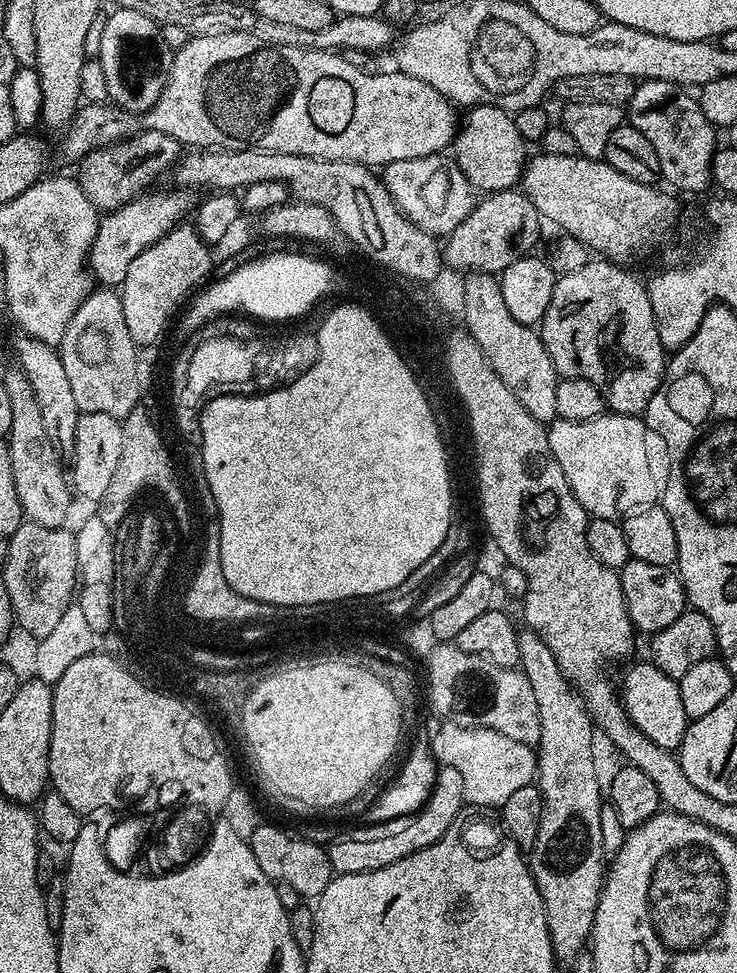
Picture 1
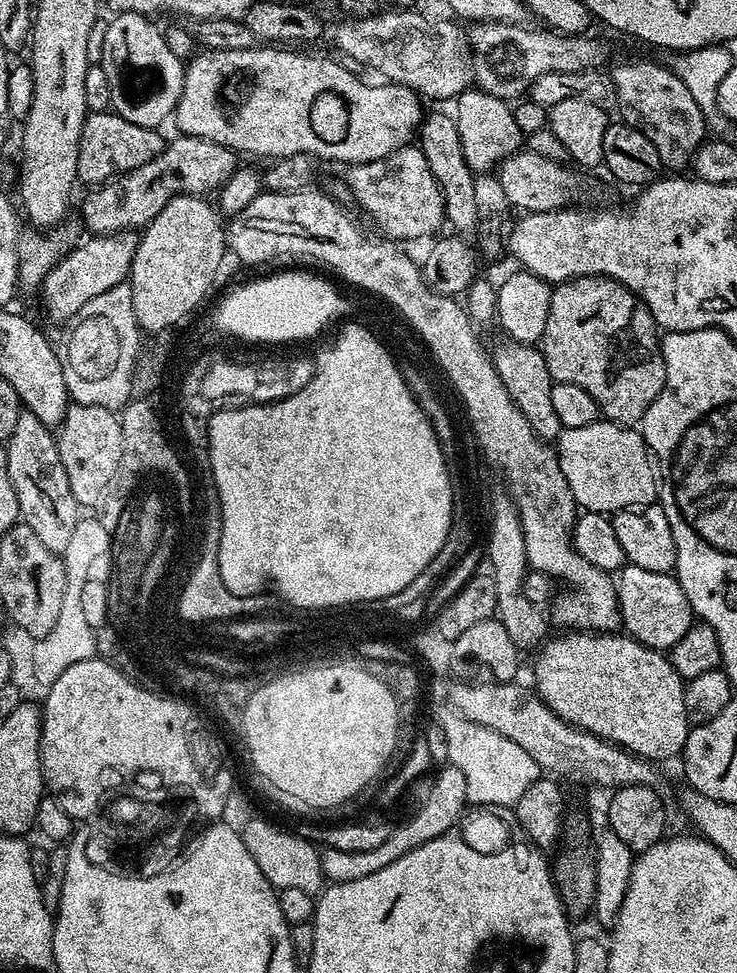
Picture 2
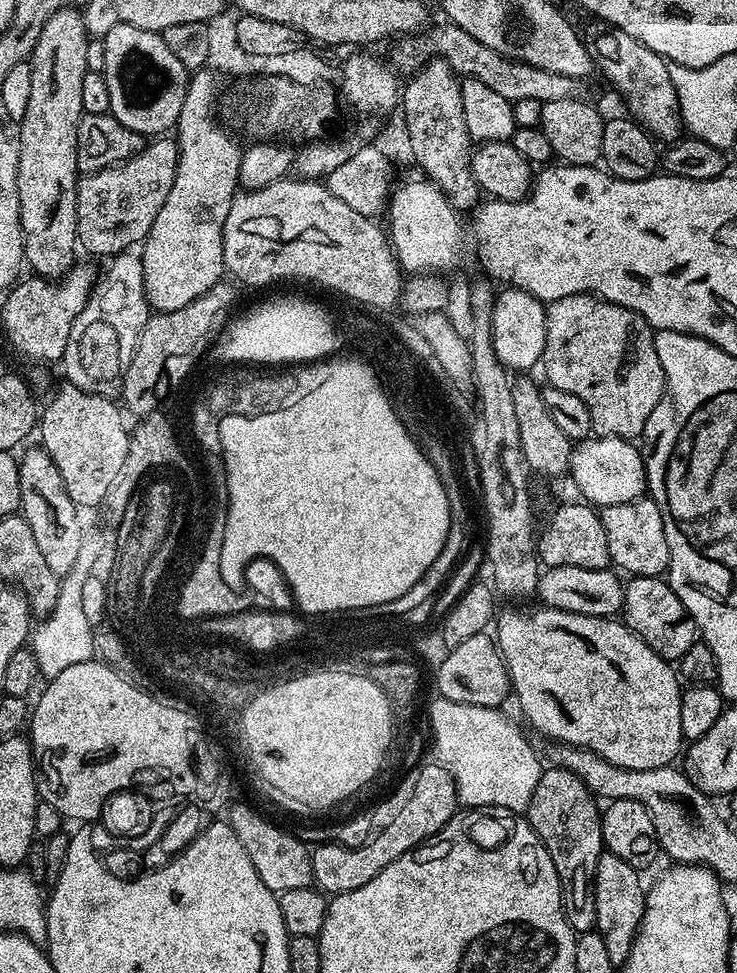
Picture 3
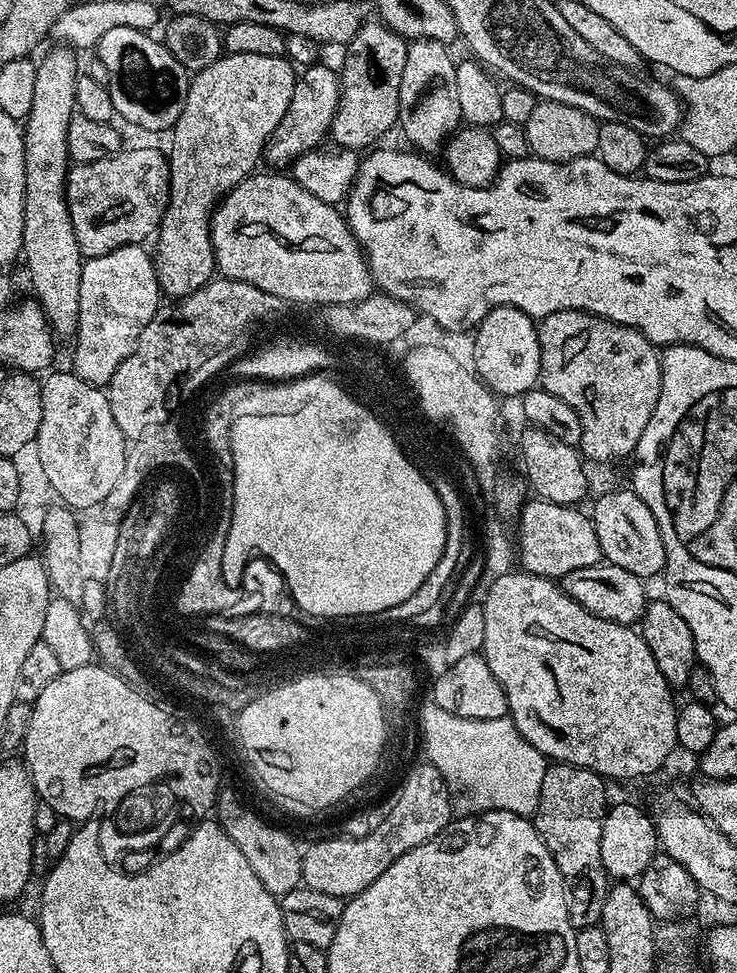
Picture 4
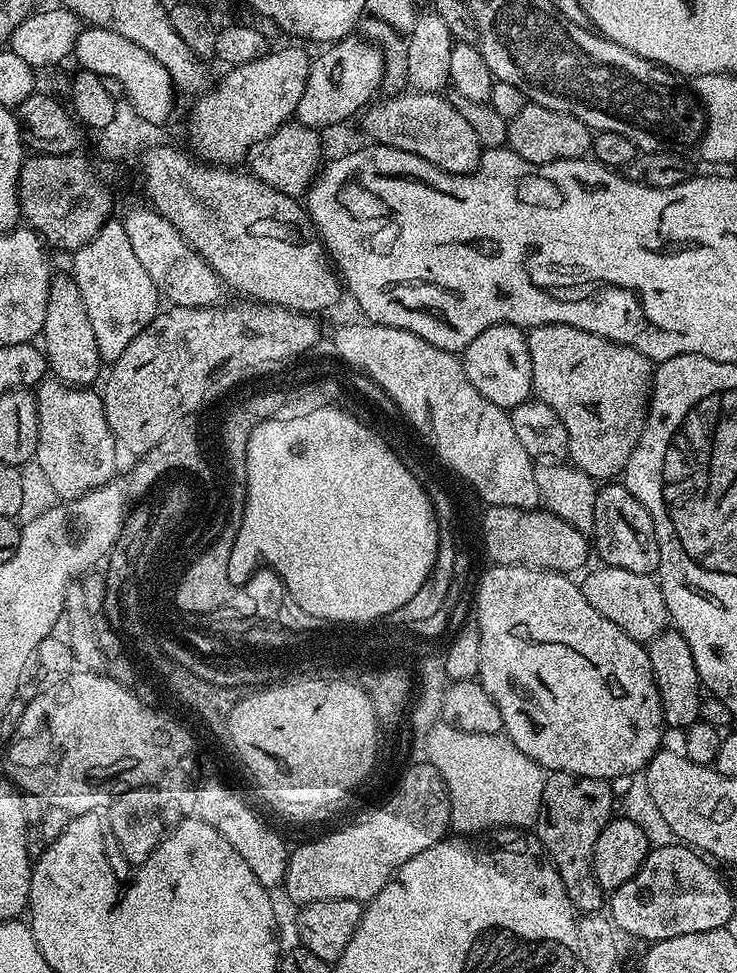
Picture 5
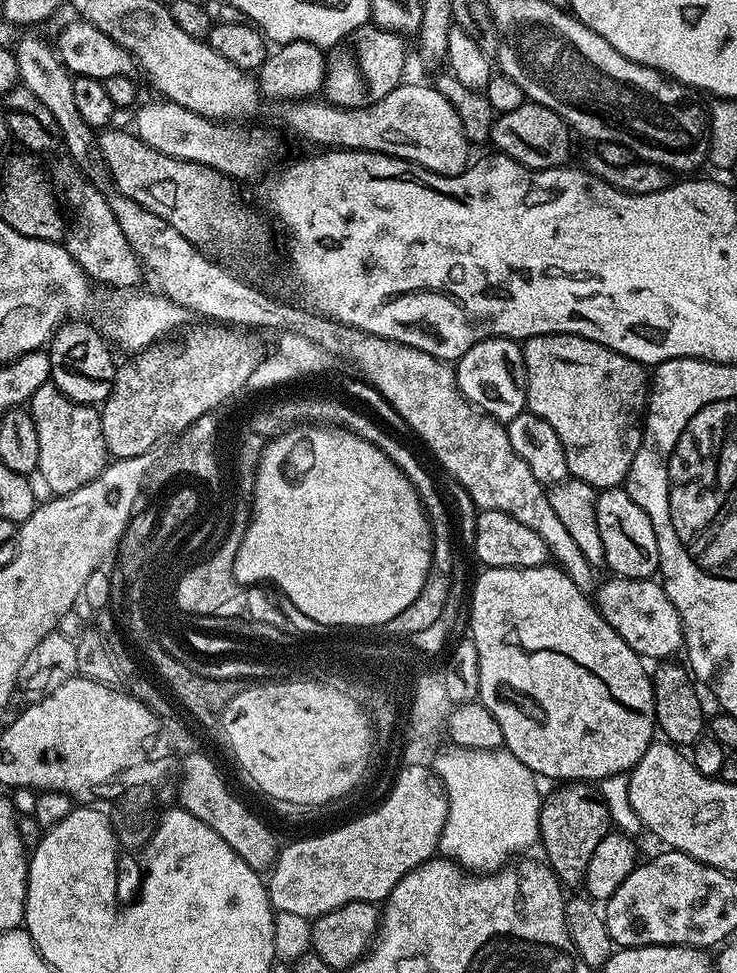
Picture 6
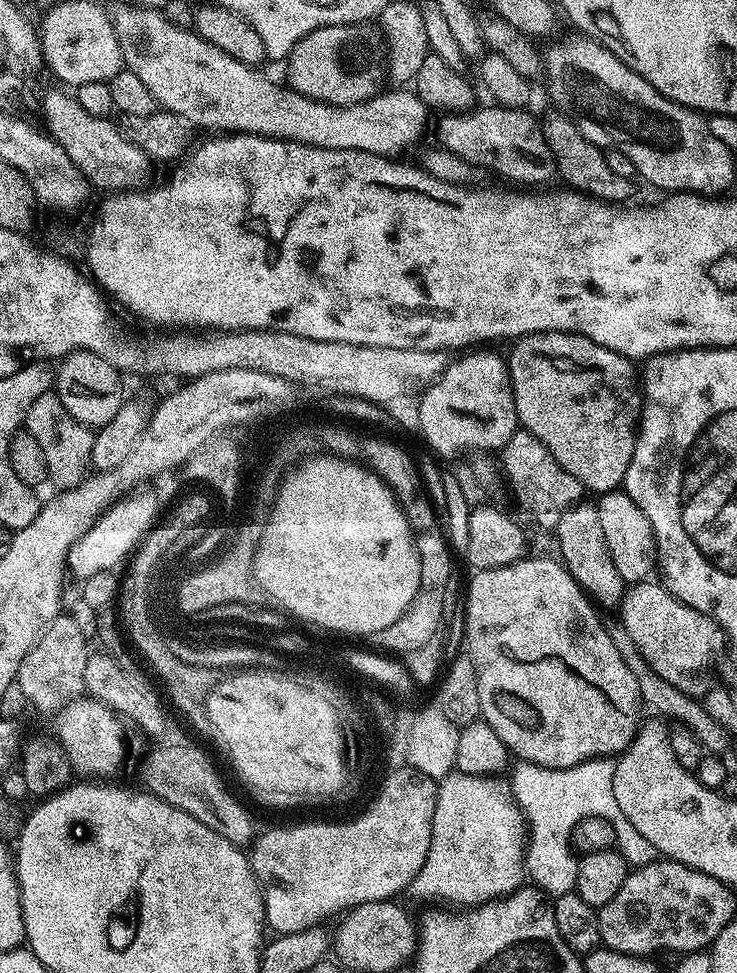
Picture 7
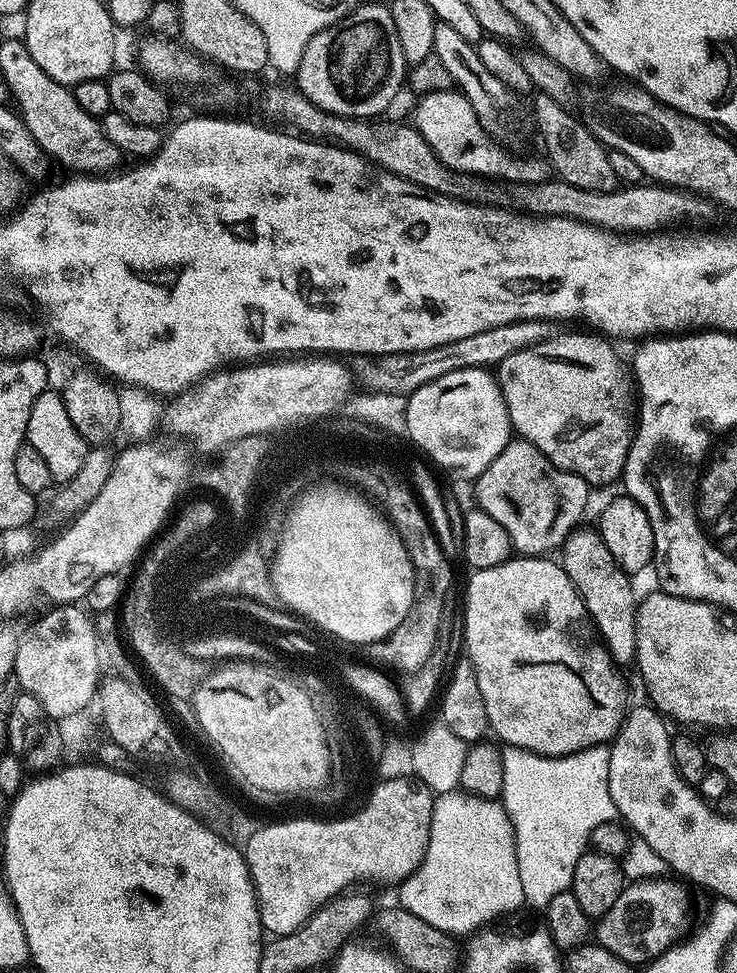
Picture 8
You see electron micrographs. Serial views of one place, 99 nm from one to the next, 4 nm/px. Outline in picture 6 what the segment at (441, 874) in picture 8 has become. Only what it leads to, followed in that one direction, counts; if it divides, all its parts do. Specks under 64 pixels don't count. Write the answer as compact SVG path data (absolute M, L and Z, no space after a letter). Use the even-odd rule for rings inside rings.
M455 746L446 748L440 750L434 759L434 771L444 783L444 792L448 796L448 813L446 826L440 835L439 855L469 873L493 874L513 858L524 854L519 852L526 851L540 839L542 795L540 796L540 788L536 785L538 777L506 750L466 750Z

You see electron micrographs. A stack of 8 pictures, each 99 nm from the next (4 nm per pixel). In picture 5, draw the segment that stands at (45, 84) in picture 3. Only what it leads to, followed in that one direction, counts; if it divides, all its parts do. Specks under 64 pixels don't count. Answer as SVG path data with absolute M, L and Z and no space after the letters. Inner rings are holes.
M53 275L46 306L43 340L42 351L48 358L48 366L55 379L77 386L92 386L95 385L96 379L97 381L101 379L102 361L98 354L98 338L94 338L94 326L90 326L90 314L86 314L82 294L71 275Z

